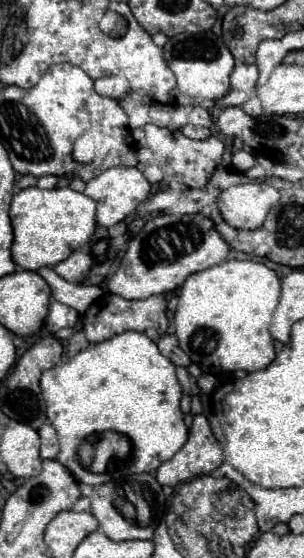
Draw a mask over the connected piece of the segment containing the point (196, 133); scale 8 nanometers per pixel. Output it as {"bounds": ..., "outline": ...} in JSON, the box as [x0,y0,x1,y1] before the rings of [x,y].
{"bounds":[180,125,210,139],"outline":[[[184,125],[184,127],[180,127],[180,131],[190,139],[208,139],[210,137],[210,129],[202,129],[202,127],[194,127],[194,125]]]}

